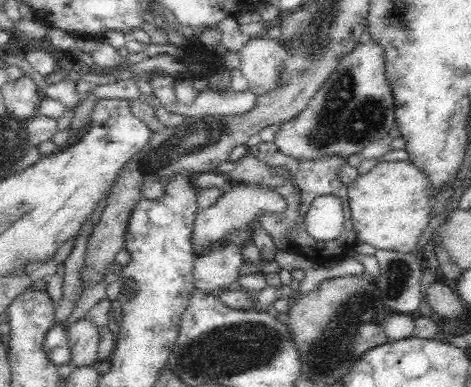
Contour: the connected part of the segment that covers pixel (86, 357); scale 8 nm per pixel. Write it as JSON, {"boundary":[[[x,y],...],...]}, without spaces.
{"boundary":[[[85,316],[67,326],[73,366],[91,366],[97,360],[100,326]]]}

